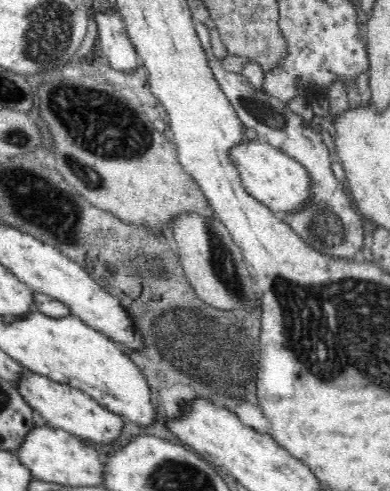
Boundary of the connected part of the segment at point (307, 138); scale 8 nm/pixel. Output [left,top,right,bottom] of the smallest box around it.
[191,17,365,259]

